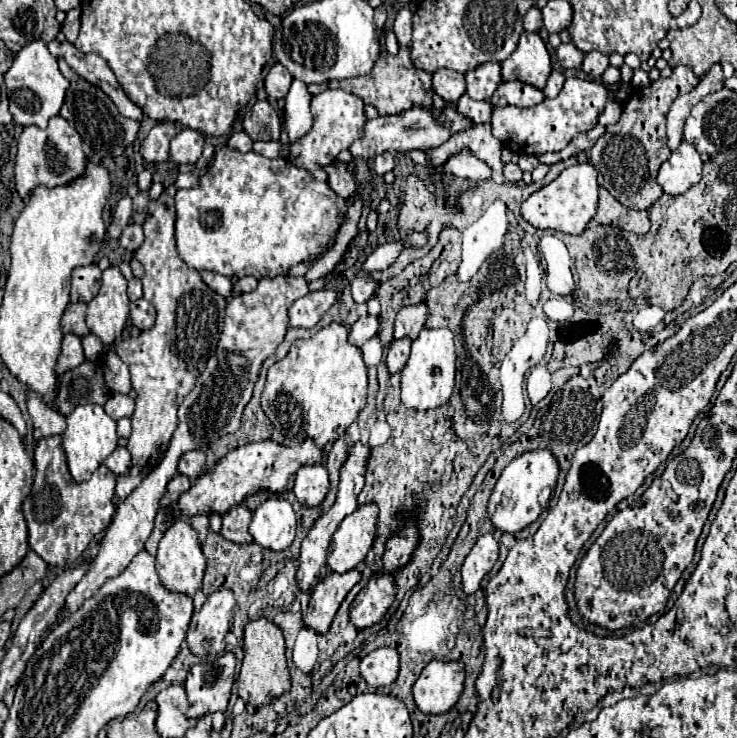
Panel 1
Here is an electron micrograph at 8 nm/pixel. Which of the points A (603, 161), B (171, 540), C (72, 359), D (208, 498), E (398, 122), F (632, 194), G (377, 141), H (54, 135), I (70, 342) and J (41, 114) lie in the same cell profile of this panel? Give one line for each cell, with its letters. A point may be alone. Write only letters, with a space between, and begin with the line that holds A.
A F
B
C I
D
E G
H
J

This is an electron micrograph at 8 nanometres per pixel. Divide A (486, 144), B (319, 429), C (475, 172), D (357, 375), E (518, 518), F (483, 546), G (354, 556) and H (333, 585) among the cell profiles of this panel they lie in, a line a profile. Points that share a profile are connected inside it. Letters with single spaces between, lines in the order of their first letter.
A
B D
C
E
F
G
H

